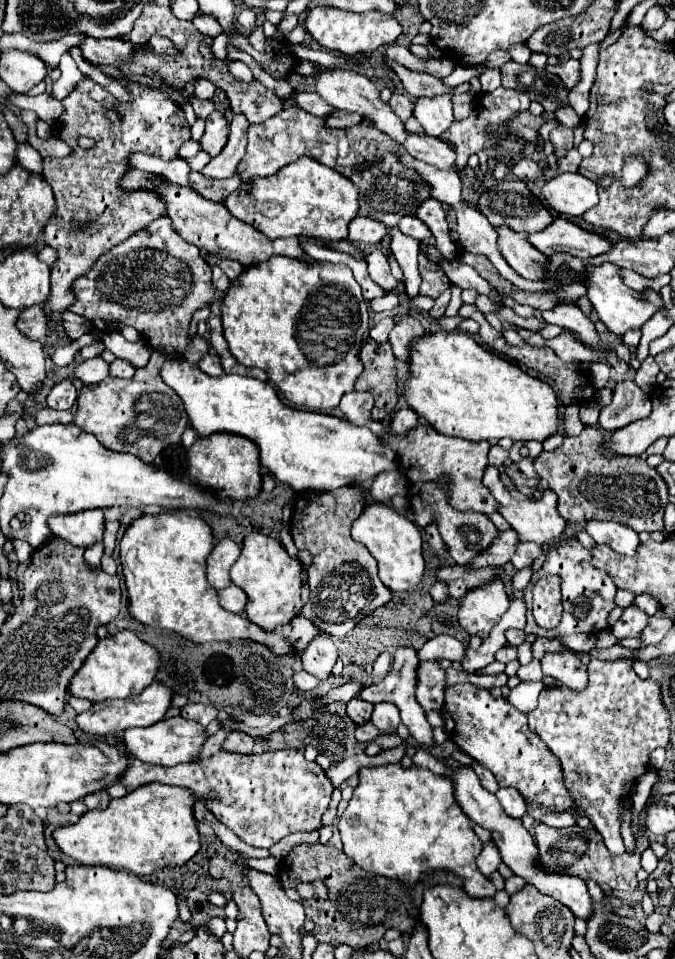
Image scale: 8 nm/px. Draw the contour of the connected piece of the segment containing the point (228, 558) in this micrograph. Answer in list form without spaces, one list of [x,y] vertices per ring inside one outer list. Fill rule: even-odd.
[[[223,538],[215,544],[215,548],[207,558],[207,580],[215,590],[227,588],[231,584],[229,570],[237,562],[239,554],[241,554],[241,548],[229,538]]]

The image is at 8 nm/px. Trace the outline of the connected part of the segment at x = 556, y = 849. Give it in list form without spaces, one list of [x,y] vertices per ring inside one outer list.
[[[647,806],[639,814],[639,832],[641,836],[635,838],[635,852],[633,854],[621,854],[621,856],[611,856],[609,850],[603,844],[603,838],[599,838],[599,832],[595,828],[579,828],[579,826],[569,826],[569,828],[549,828],[545,824],[537,824],[537,842],[539,842],[539,856],[545,866],[545,870],[551,872],[561,872],[561,874],[571,874],[583,880],[595,880],[601,890],[635,890],[637,888],[637,870],[641,868],[639,856],[647,848],[647,832],[645,832],[645,816],[647,816]]]

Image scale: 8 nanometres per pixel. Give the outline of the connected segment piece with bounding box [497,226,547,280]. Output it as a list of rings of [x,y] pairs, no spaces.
[[[497,228],[499,250],[507,264],[527,280],[541,280],[547,270],[547,256],[539,254],[529,242],[523,242],[523,232]]]

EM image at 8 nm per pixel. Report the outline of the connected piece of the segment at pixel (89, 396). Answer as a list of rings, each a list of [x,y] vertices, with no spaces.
[[[155,350],[147,368],[137,370],[131,380],[105,378],[97,384],[85,386],[77,396],[77,412],[73,424],[83,432],[93,434],[105,448],[113,452],[129,452],[141,458],[145,464],[155,464],[157,456],[167,446],[181,440],[181,434],[189,424],[183,402],[159,378],[159,366],[163,360],[165,354]]]

